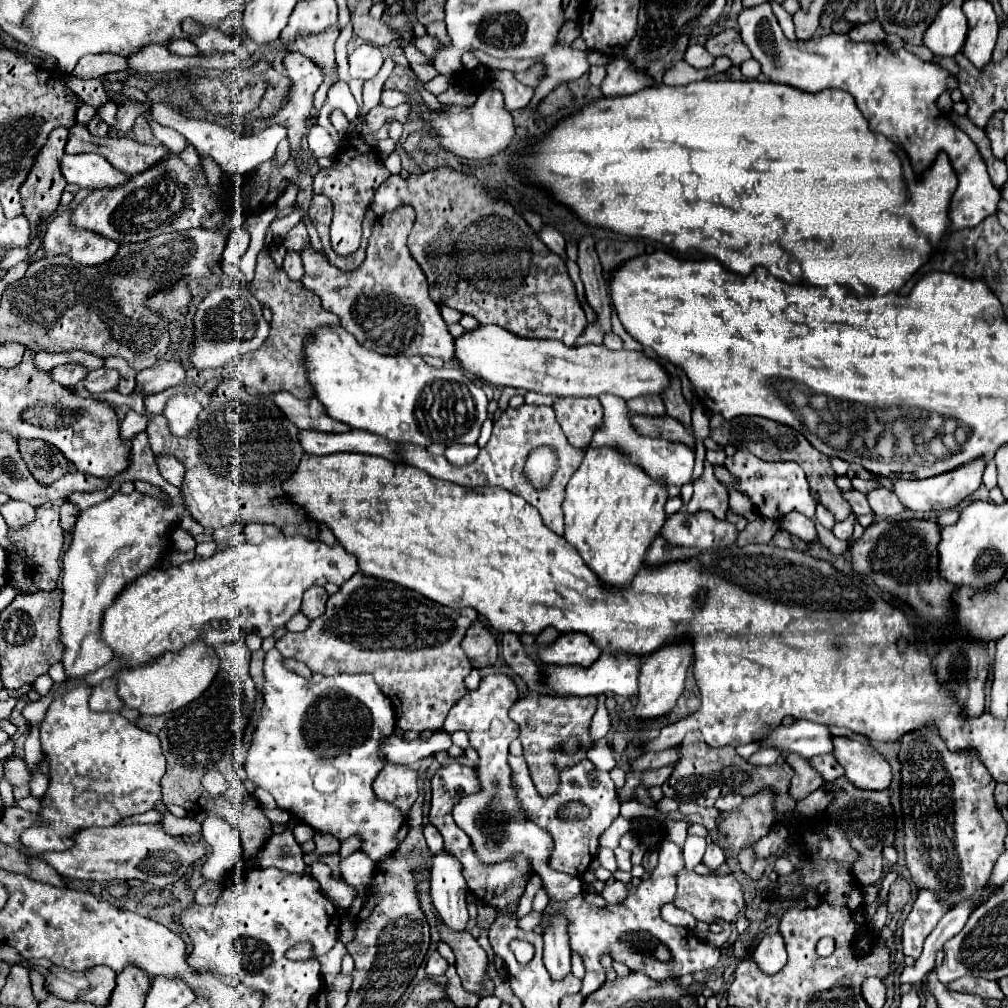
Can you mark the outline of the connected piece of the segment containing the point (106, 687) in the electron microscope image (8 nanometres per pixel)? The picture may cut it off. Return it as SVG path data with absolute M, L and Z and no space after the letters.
M112 677L92 689L90 707L104 707L104 711L120 711L122 705L124 703L116 695L116 677Z

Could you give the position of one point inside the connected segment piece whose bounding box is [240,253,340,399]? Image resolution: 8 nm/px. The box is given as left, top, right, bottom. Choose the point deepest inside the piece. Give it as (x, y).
(279, 366)

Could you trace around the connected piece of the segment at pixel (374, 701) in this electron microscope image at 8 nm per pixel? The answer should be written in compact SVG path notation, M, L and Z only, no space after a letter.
M270 649L264 657L264 687L262 687L262 695L264 695L264 705L262 705L262 711L260 711L260 717L258 717L258 723L256 723L256 731L252 733L252 745L250 749L246 751L246 761L244 761L244 771L246 771L246 777L250 781L256 783L256 787L262 787L266 789L274 801L278 803L280 809L292 813L296 819L300 819L302 823L310 825L314 831L320 831L320 833L328 833L328 835L334 835L336 839L344 841L346 837L350 835L362 835L364 843L362 843L362 849L370 855L372 861L382 861L386 859L388 855L392 855L396 849L398 849L398 843L394 839L394 833L398 831L398 827L408 819L406 813L402 813L402 809L390 805L388 801L382 801L374 795L374 789L372 789L372 783L374 779L378 777L378 773L384 769L386 765L386 759L382 757L382 743L386 737L390 737L394 733L394 727L396 727L396 717L394 717L394 705L390 705L390 699L380 691L380 687L376 685L374 677L370 675L336 675L336 677L324 677L322 679L322 687L300 677L300 675L294 675L292 671L288 671L284 665L282 665L282 655L278 653L278 649Z

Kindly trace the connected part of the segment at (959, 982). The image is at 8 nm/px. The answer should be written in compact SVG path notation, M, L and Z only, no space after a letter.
M960 977L948 983L948 987L954 987L954 991L960 991L960 993L974 993L984 999L1004 999L1004 993L1000 991L998 983L982 977Z

